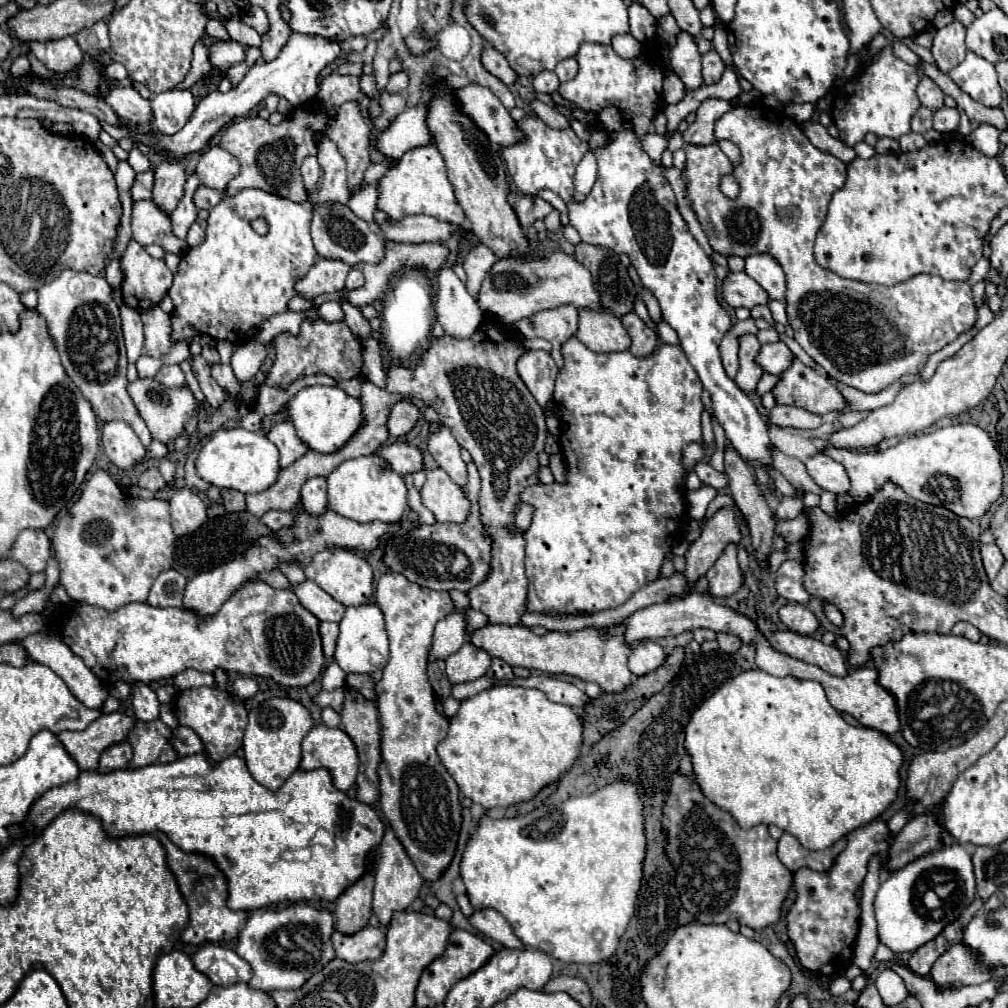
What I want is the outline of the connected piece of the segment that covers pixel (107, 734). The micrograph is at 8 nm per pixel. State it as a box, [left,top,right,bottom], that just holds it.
[59,712,135,770]

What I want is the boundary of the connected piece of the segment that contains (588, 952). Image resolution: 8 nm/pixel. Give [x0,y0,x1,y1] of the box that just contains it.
[461,778,647,964]

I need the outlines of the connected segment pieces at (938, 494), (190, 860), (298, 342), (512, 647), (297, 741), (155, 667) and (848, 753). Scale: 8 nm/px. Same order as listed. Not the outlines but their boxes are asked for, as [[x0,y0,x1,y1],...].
[[811,424,1003,520],[155,832,247,944],[265,318,363,388],[471,624,635,694],[243,698,311,790],[55,580,325,688],[685,670,903,850]]

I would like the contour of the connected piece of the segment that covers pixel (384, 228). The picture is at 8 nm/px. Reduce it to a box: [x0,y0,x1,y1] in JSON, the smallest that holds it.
[373,208,453,242]

